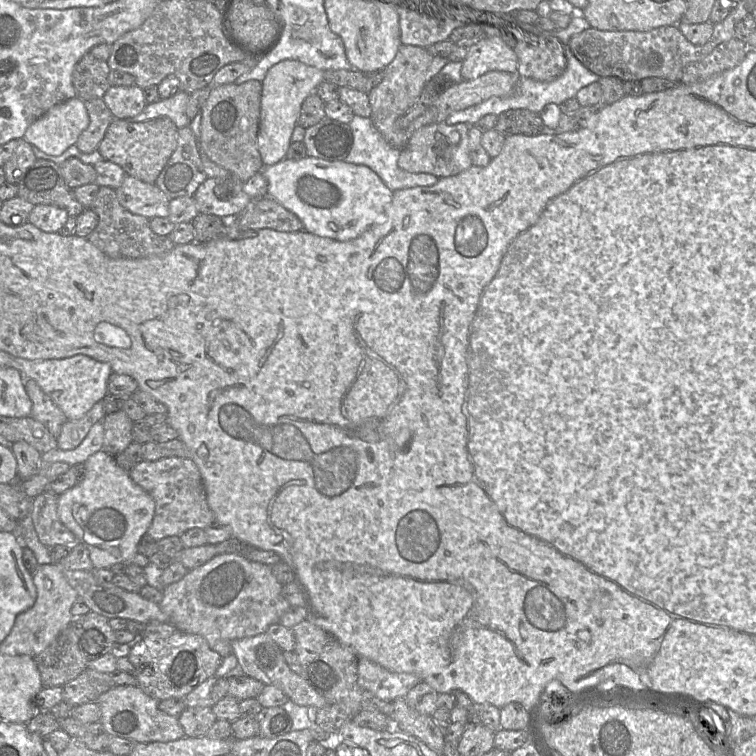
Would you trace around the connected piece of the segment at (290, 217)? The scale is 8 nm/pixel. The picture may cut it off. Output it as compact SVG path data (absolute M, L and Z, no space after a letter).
M265 196L253 199L237 216L240 230L273 229L280 232L303 230L303 223L279 202Z

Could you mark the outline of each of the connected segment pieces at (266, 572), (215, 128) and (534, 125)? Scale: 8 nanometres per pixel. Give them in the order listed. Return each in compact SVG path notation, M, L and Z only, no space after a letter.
M217 554L205 564L189 570L179 581L164 587L159 606L170 624L182 632L202 636L209 647L224 658L233 653L230 645L232 640L265 633L270 625L279 623L290 604L285 599L283 585L273 575L271 566L250 561L238 554Z
M249 80L239 85L225 84L212 89L201 110L202 149L212 162L228 170L244 183L264 168L257 144L261 97L260 81Z
M512 109L497 116L494 129L504 137L535 136L542 132L543 123L536 113L524 109Z

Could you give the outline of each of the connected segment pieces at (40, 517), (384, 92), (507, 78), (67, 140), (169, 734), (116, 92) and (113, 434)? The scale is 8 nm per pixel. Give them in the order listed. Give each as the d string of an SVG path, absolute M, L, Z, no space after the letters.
M44 491L32 499L33 527L39 541L46 547L72 546L77 542L75 535L59 520L58 496Z
M401 45L394 59L382 70L381 81L368 92L371 107L370 118L385 141L392 147L402 149L410 135L398 127L398 118L411 107L425 84L446 65L447 58L431 55L426 48Z
M490 71L476 79L454 83L434 103L436 121L445 121L452 113L491 97L509 96L514 92L518 80L516 74Z
M73 97L50 108L28 126L23 136L32 146L46 154L59 156L89 126L85 103Z
M137 685L113 686L95 701L101 711L100 722L112 736L135 742L169 742L185 736L177 717L168 715L158 707L159 701L147 695Z
M136 85L110 86L103 100L115 119L131 119L147 105L143 89Z
M122 409L106 414L101 422L104 427L102 450L112 456L121 454L133 441L134 422Z

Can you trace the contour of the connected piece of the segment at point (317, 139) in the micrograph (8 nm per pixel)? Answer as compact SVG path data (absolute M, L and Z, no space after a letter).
M325 117L305 128L303 143L307 156L344 161L352 147L353 135L349 124Z

